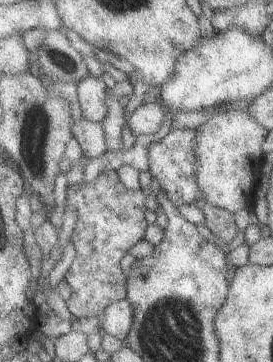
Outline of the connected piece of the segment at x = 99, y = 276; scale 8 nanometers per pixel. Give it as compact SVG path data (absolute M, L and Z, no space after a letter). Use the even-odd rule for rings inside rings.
M104 167L102 174L91 183L79 182L67 187L67 198L65 208L76 211L77 220L72 244L75 248L75 258L65 274L65 280L72 288L72 296L67 300L66 305L71 314L76 317L97 317L102 318L104 311L115 301L127 298L126 274L123 274L122 258L129 254L129 250L144 239L144 232L148 228L146 220L146 196L148 192L142 189L130 190L119 177L115 167Z

